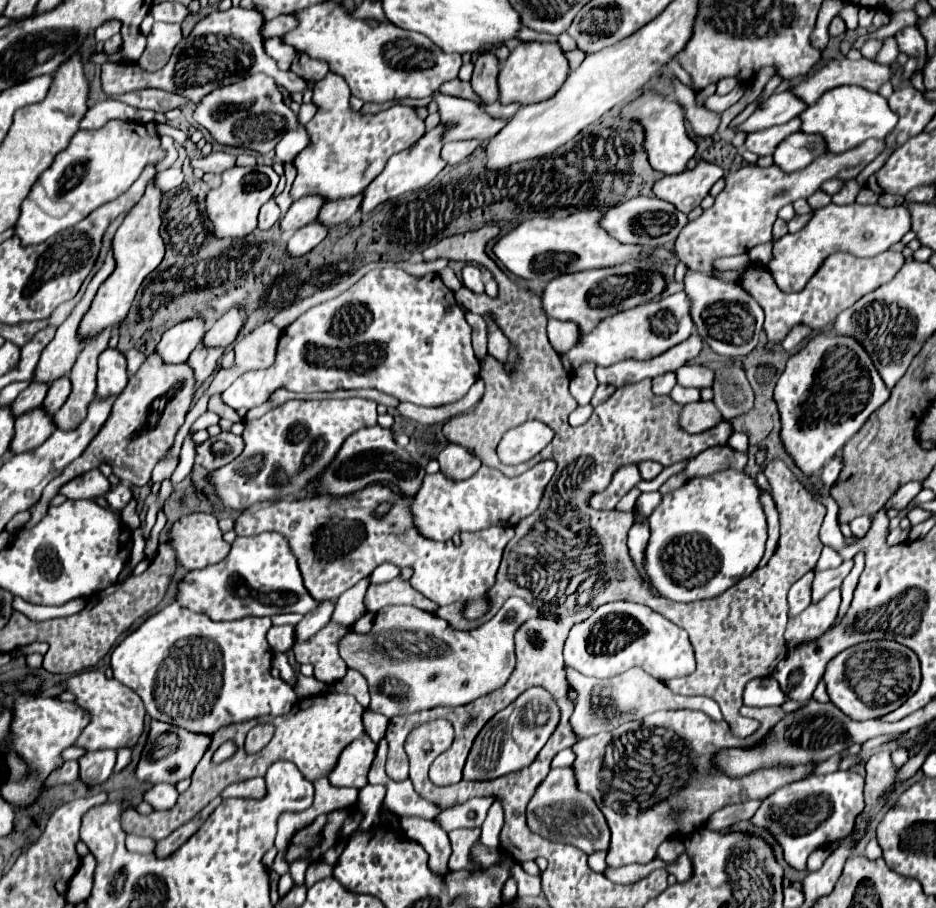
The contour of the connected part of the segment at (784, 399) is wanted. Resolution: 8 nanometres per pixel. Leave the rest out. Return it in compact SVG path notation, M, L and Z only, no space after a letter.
M814 336L788 362L776 382L774 400L780 410L780 440L794 464L812 476L822 470L860 430L868 416L890 398L866 350L848 336Z

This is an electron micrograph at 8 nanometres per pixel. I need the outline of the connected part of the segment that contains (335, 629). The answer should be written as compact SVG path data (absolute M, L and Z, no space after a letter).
M328 622L318 634L304 642L302 646L296 646L296 658L300 664L312 664L314 666L314 676L320 682L336 682L346 674L346 664L338 656L338 641L350 628L338 626L334 622Z

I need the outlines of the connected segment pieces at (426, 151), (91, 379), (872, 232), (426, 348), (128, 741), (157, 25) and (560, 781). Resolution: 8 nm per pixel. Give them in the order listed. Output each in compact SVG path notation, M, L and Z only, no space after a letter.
M436 126L434 130L426 132L414 146L410 146L408 150L402 150L398 154L394 154L386 168L382 170L380 176L376 176L368 188L364 190L364 198L362 198L362 206L360 206L360 212L362 214L368 214L372 212L378 204L390 200L390 198L396 198L400 194L406 194L406 192L412 192L412 190L418 190L422 186L426 186L428 182L432 182L438 172L446 166L446 162L440 158L440 148L442 148L442 132L444 132L444 126Z
M110 328L100 332L92 342L84 346L84 350L78 354L78 360L70 372L72 380L72 392L66 400L66 404L54 414L54 424L58 430L76 430L78 422L74 424L70 420L74 410L80 410L80 418L86 418L86 410L92 400L96 400L96 374L98 374L98 356L108 346L110 340Z
M828 204L820 210L814 210L812 220L802 230L786 234L772 242L772 258L768 262L768 268L780 290L800 292L830 254L850 252L858 258L870 258L900 242L900 238L908 230L910 228L890 228L890 222L882 222L882 206Z
M384 268L368 272L344 294L310 308L284 328L278 342L276 362L266 370L250 370L242 374L224 390L222 398L234 410L250 410L266 402L266 398L280 386L298 394L334 392L338 388L376 388L418 406L442 406L460 400L478 380L478 372L480 362L470 344L470 326L464 318L464 310L442 278L438 274L416 278L398 268Z
M84 670L60 682L60 686L76 696L76 704L90 716L90 724L82 730L76 746L84 750L102 750L102 748L132 748L138 742L138 736L144 730L144 704L140 696L120 684L118 680L108 680L98 670Z
M154 22L152 32L148 34L148 46L140 56L138 64L148 72L160 70L162 66L166 66L166 62L170 60L170 54L174 52L174 46L180 40L182 40L182 28L178 24Z
M568 768L550 770L548 778L542 780L534 798L528 804L528 826L542 838L572 844L584 850L586 854L594 850L606 850L610 840L610 830L604 816L600 818L600 808L594 804L590 796L586 796L584 800L584 794L576 788L574 772Z

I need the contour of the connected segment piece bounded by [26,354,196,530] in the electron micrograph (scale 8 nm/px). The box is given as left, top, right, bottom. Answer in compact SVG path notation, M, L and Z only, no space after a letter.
M150 354L146 362L142 364L142 368L130 378L126 390L116 398L110 418L106 420L98 436L90 442L86 452L80 458L76 458L68 466L68 470L64 470L58 478L54 478L46 486L40 502L32 510L32 518L26 524L26 530L30 530L30 526L36 526L42 520L42 516L46 516L50 508L50 500L58 494L58 490L66 482L70 482L70 478L76 478L78 474L84 474L86 470L98 468L100 464L110 464L114 474L120 480L126 480L136 486L144 486L150 480L152 468L164 456L164 452L172 446L178 428L184 424L184 416L194 396L194 384L196 380L188 364L168 366L162 362L158 354Z

